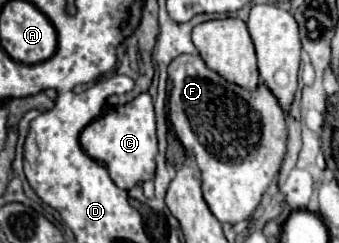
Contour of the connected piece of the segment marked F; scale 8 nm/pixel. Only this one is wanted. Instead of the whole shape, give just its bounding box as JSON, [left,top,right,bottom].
[168,53,288,223]

